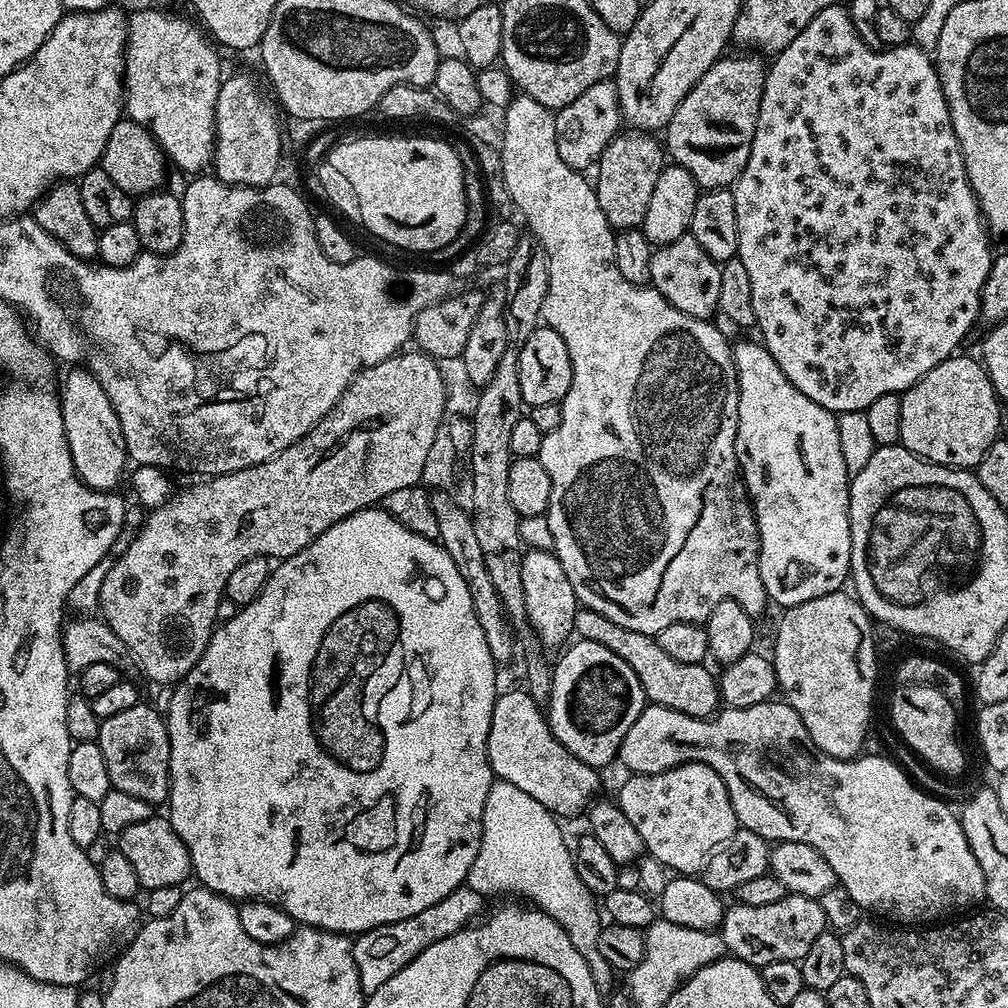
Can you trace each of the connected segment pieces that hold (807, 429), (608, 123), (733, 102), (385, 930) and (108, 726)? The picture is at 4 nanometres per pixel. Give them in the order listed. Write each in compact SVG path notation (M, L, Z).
M755 339L744 340L732 349L732 361L736 367L738 378L738 430L736 431L736 461L740 463L740 474L744 481L744 487L752 502L756 514L756 525L760 531L760 573L762 574L762 586L766 586L766 594L773 605L780 604L781 609L793 608L802 602L810 602L810 598L822 598L822 594L839 592L849 583L852 570L852 539L850 538L850 498L848 497L848 486L850 477L846 470L846 464L842 458L841 443L839 441L837 417L827 412L818 402L810 402L802 390L798 390L782 374L778 362L769 354L763 343Z
M612 80L598 82L590 86L590 90L578 94L574 102L559 109L555 117L558 154L562 154L562 162L577 170L591 169L599 161L609 142L621 131L619 90Z
M741 53L738 56L728 54L716 60L714 66L691 88L664 129L665 135L668 135L667 155L690 170L704 190L731 189L750 158L767 67L759 55Z
M461 886L455 888L446 898L442 898L442 902L430 906L430 910L422 910L422 914L414 914L414 918L406 918L402 922L390 922L369 932L360 933L355 937L352 949L354 962L358 966L358 982L364 993L371 994L374 990L378 990L378 986L390 982L390 978L394 978L398 970L414 962L414 958L418 958L418 954L422 954L426 946L469 927L485 911L484 904L486 904L485 897L479 892Z
M147 702L130 706L130 710L100 722L98 743L102 758L106 758L106 770L110 770L113 788L133 798L142 798L142 802L153 806L163 805L167 801L170 738L165 717L161 713L159 716Z

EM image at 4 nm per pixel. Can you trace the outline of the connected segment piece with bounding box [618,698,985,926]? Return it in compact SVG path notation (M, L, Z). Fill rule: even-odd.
M773 698L758 706L746 706L745 708L725 707L711 716L691 716L682 714L678 710L670 710L666 706L649 703L642 710L642 714L638 714L638 718L634 718L634 726L630 726L630 730L626 730L626 738L622 738L618 760L619 763L622 762L629 768L627 770L629 773L637 776L662 774L666 770L677 768L683 764L710 766L720 775L730 794L730 802L734 806L734 814L739 827L754 830L754 834L758 834L769 842L789 840L790 842L806 842L806 846L814 846L814 850L818 850L822 854L822 858L826 858L826 862L830 862L830 870L834 870L839 887L846 889L850 898L854 898L854 902L858 902L858 906L865 913L873 912L873 914L868 913L873 917L883 918L885 921L895 922L900 926L920 926L985 897L985 878L982 868L978 865L973 851L970 850L969 843L966 842L965 832L962 830L959 817L954 810L952 812L948 805L936 797L926 794L914 781L908 780L907 774L894 761L887 760L884 756L861 754L850 760L839 760L830 754L820 752L818 746L814 746L802 718L798 718L798 714L788 703L781 702L779 699Z

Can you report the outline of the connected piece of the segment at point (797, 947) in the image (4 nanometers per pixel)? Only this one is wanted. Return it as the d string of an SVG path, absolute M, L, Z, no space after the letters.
M790 894L782 902L770 906L746 906L736 902L725 911L724 921L718 933L725 942L727 951L735 959L763 966L770 962L794 960L799 962L810 950L814 938L826 931L826 921L819 899Z

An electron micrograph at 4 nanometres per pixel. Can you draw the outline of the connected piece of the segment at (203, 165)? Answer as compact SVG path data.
M140 8L133 16L127 17L128 21L128 49L124 55L124 106L126 109L127 119L132 120L135 124L141 124L146 131L151 134L154 140L160 144L161 150L164 151L165 157L170 161L173 169L181 168L188 174L200 174L211 165L212 151L216 148L216 118L215 110L218 102L218 90L222 79L220 72L220 56L217 45L210 39L207 31L199 23L187 20L184 16L171 16L168 12L159 12L156 8Z

